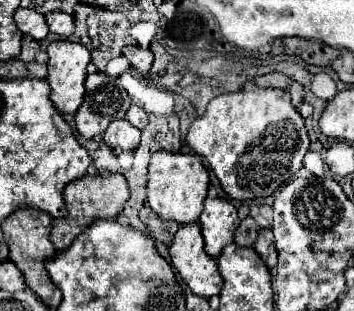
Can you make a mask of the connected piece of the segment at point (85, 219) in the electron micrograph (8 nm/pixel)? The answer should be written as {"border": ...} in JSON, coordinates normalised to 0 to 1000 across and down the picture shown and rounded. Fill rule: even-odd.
{"border":[[[243,563],[232,576],[203,582],[198,595],[186,595],[181,608],[181,653],[192,672],[192,691],[175,704],[153,704],[153,730],[147,730],[147,781],[158,794],[164,814],[186,807],[186,794],[198,794],[198,781],[243,736],[254,730],[266,711],[277,704],[328,704],[333,685],[345,685],[350,653],[362,646],[367,614],[362,614],[362,588],[345,563]]]}

